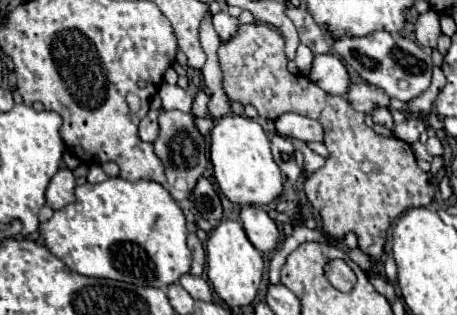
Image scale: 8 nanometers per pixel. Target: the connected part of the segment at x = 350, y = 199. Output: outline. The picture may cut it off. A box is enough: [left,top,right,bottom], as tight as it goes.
[218,25,436,269]

